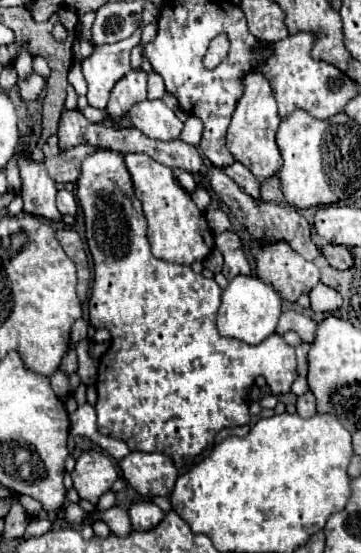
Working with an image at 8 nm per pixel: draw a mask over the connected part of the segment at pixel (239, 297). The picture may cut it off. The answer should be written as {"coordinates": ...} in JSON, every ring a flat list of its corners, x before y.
{"coordinates":[[235,276,223,290,217,328,223,336,237,338,245,344,261,344,267,336,275,332,279,316,281,316,281,298,269,284,261,282,257,276]]}

